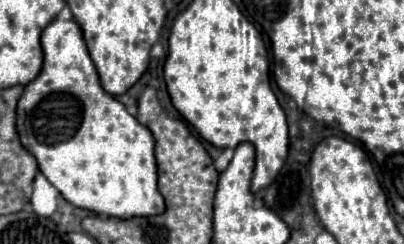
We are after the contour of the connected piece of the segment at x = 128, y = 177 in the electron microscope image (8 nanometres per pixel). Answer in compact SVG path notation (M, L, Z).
M54 19L42 31L42 49L44 67L40 75L24 87L16 111L20 141L36 157L40 171L68 203L80 209L120 219L164 213L164 197L158 191L154 135L148 127L138 123L136 117L132 117L116 97L108 95L102 89L98 71L88 55L80 25L74 19Z

